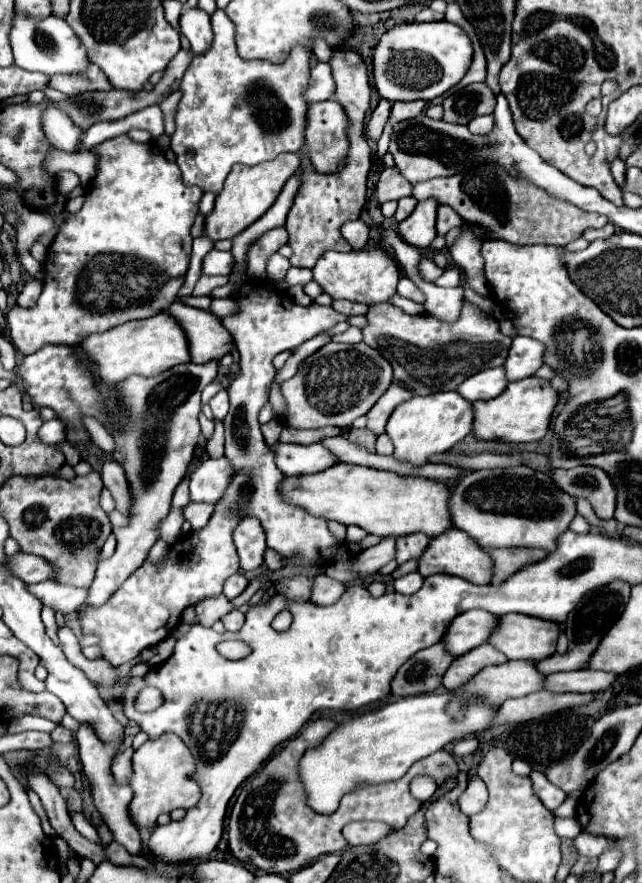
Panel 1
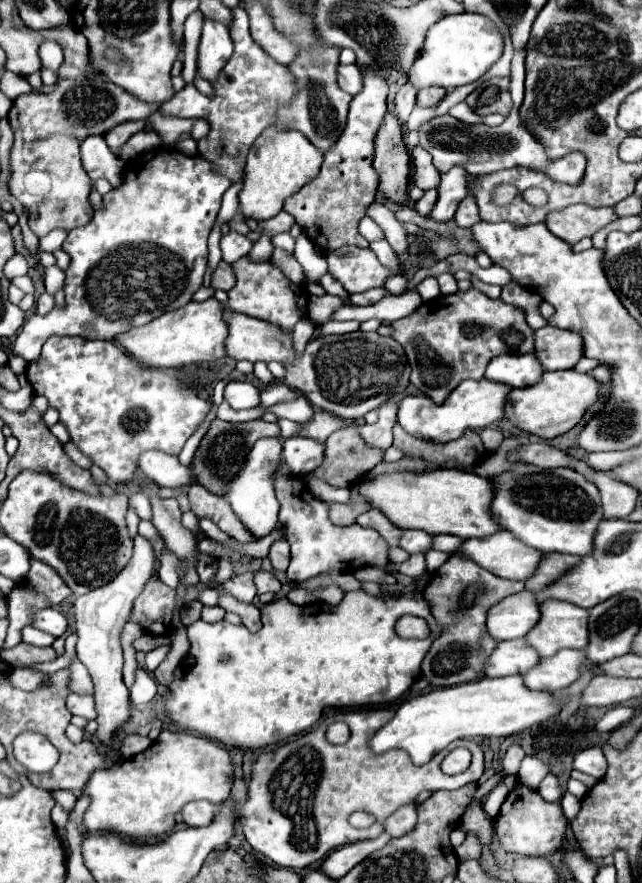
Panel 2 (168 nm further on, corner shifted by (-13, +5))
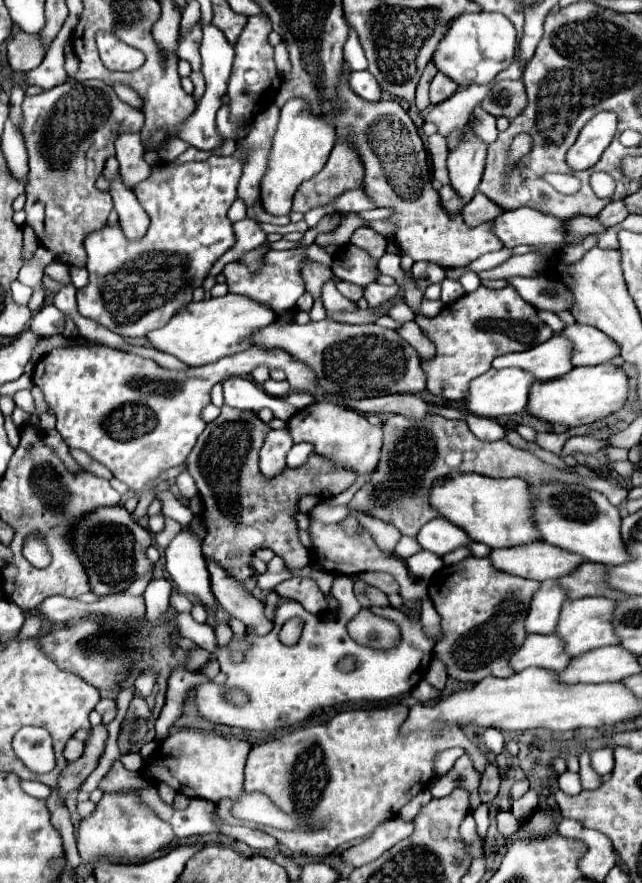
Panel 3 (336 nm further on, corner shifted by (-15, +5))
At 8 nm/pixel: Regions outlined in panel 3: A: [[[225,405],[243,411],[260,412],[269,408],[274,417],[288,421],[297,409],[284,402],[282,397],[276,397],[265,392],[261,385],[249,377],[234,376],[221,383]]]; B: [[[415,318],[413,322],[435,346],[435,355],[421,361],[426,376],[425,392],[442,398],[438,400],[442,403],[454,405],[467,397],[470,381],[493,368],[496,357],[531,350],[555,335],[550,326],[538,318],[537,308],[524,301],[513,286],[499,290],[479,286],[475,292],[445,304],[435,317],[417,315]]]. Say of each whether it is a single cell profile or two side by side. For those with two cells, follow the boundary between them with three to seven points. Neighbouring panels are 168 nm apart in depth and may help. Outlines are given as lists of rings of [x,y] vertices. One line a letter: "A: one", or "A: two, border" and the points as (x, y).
A: one
B: one

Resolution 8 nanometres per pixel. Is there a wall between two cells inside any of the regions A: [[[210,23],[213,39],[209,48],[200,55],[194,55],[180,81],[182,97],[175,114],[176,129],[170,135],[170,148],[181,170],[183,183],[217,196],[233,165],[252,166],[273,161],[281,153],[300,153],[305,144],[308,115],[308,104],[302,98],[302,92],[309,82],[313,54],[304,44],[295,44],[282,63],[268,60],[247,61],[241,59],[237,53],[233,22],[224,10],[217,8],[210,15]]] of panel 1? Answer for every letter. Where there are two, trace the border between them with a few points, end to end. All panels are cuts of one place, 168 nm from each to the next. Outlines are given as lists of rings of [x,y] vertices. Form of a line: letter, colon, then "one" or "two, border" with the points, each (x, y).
A: one

